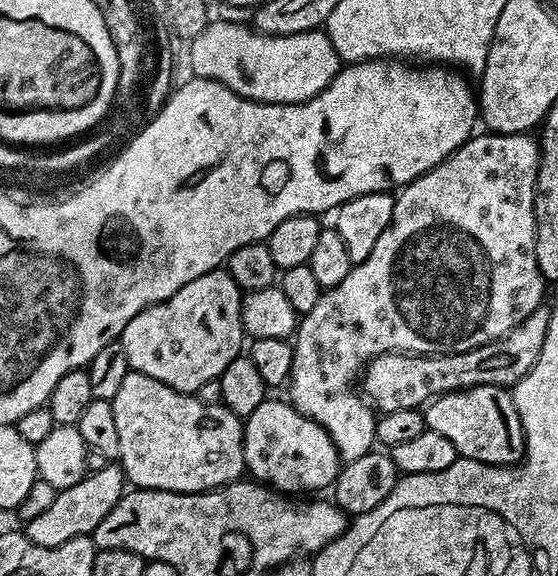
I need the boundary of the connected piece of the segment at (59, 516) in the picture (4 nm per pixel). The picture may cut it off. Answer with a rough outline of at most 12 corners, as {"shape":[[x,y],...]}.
{"shape":[[109,461],[57,493],[23,533],[35,545],[63,545],[93,530],[127,491]]}

